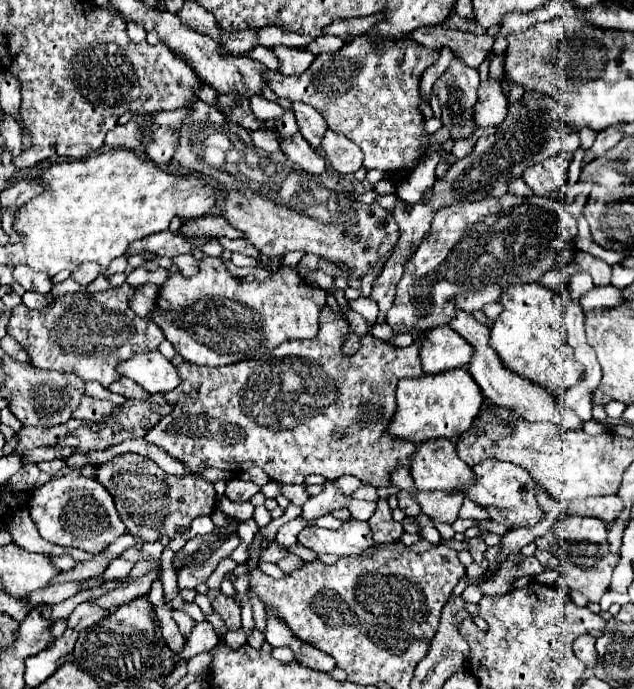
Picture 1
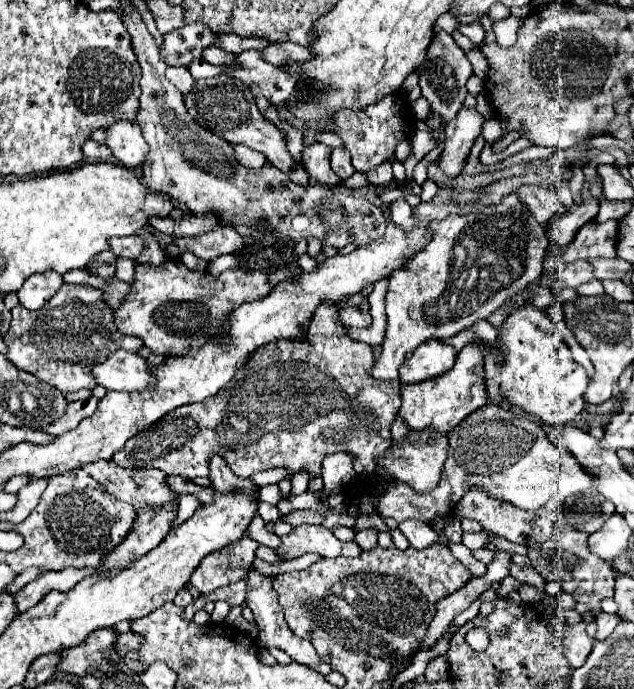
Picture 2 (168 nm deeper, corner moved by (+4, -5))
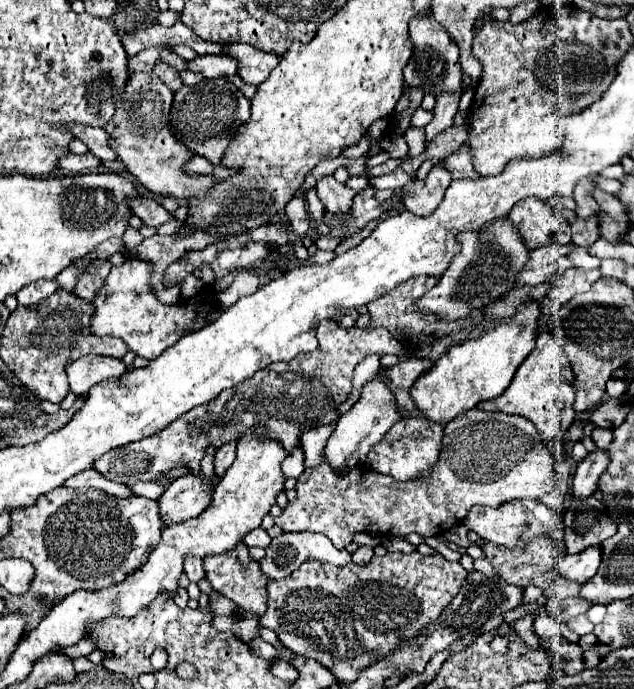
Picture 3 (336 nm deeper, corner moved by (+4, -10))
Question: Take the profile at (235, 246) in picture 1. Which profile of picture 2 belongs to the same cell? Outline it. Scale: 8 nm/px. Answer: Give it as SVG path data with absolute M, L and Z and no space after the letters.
M219 225L213 231L197 237L177 237L173 243L181 251L193 251L197 257L211 261L225 253L237 253L243 247L243 237L231 227Z

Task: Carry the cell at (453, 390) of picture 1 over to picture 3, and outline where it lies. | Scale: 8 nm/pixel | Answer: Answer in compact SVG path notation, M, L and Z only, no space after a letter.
M527 300L511 320L503 324L487 324L487 332L479 338L463 340L463 344L451 346L433 366L423 372L411 388L411 396L415 400L417 410L439 424L447 424L461 412L475 408L481 400L489 400L501 396L511 384L519 364L527 358L527 354L535 348L535 336L539 334L539 318L541 318L541 302Z

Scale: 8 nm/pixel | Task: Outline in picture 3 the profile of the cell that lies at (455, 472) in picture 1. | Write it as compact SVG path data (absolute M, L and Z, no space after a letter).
M423 416L401 418L395 426L391 426L391 432L387 432L387 436L383 436L383 440L375 444L375 448L371 448L367 464L379 474L389 474L395 480L403 482L413 478L425 478L439 458L441 438L443 438L443 426L439 422L427 420Z

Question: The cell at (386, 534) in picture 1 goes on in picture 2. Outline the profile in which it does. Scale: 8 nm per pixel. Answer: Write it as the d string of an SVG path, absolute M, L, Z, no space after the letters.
M363 529L363 531L357 533L355 541L361 549L371 549L371 547L377 545L377 535L379 535L377 529Z

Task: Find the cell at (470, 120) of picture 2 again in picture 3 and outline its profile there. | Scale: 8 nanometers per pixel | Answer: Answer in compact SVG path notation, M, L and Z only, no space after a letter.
M443 162L437 164L423 182L407 182L403 190L403 204L409 212L427 216L431 214L439 202L443 200L443 194L451 182L451 174L443 168Z

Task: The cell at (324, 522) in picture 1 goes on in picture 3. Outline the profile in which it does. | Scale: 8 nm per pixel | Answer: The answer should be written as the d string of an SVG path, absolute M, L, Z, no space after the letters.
M255 528L255 530L247 532L247 536L243 538L243 542L245 542L247 546L261 546L261 548L267 548L269 542L271 542L271 538L269 538L269 534L267 534L263 528Z

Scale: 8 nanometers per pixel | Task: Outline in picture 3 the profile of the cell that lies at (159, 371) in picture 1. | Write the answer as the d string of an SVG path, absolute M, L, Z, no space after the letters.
M81 356L65 366L67 378L69 378L69 390L75 392L77 396L85 396L95 384L109 380L109 378L119 378L125 374L125 364L117 358L111 356Z

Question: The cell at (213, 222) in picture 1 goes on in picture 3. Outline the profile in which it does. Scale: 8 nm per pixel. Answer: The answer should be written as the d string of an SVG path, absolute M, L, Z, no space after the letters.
M141 196L141 198L131 198L127 200L127 204L131 204L131 212L137 214L145 224L149 226L159 226L167 220L171 220L173 216L167 214L161 204L153 198L147 198L147 196Z

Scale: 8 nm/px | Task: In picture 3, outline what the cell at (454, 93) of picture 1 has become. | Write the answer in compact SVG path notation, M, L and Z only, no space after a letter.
M423 12L409 22L409 36L413 42L413 54L407 62L403 74L405 82L419 86L423 92L455 92L461 88L461 64L459 64L459 46L451 40L449 32L433 18L431 12Z

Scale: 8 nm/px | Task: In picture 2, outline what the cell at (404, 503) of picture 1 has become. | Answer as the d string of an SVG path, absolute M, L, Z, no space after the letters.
M487 403L481 409L473 411L467 419L463 419L463 423L459 423L455 427L455 431L451 431L449 435L449 457L443 465L443 475L439 485L429 491L429 493L417 493L413 491L409 485L403 485L401 481L393 481L385 493L381 493L381 499L377 503L377 513L381 517L393 517L395 521L407 521L407 519L417 519L423 523L431 523L435 517L439 515L447 515L453 511L455 503L473 487L473 485L483 485L491 495L495 495L497 499L503 499L507 503L513 503L517 507L523 509L541 509L549 499L555 499L559 503L565 503L567 497L591 489L595 485L595 475L591 475L569 451L561 449L559 445L555 445L549 435L543 431L543 427L515 417L515 413L511 413L507 407L501 405L493 405Z

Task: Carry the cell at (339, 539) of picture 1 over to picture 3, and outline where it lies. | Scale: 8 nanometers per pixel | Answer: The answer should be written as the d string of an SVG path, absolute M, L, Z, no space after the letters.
M285 532L279 538L273 538L265 548L265 558L259 560L261 572L279 580L295 572L307 560L323 560L333 566L345 566L351 562L347 550L337 550L327 536L315 532Z

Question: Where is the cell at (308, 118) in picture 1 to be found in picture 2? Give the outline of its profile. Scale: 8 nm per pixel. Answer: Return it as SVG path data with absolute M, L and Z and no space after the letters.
M313 143L313 145L303 147L301 157L303 157L303 165L309 171L313 181L319 181L325 185L337 185L341 181L329 167L329 153L331 153L329 147L325 147L321 143Z

